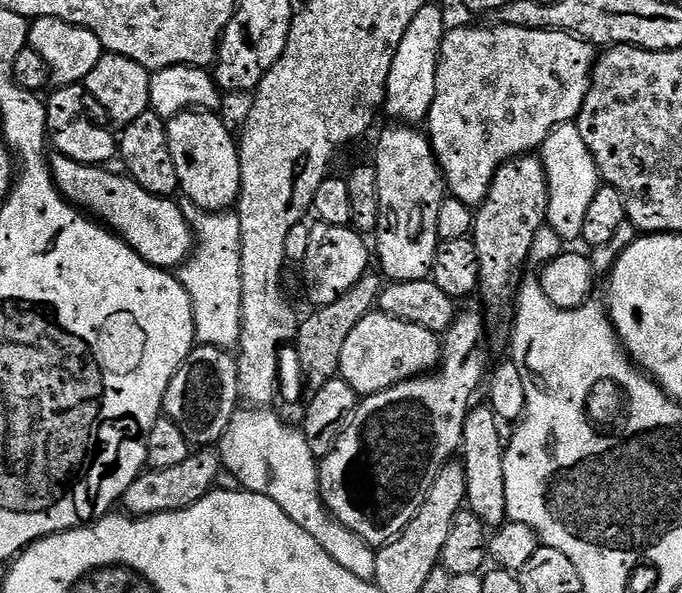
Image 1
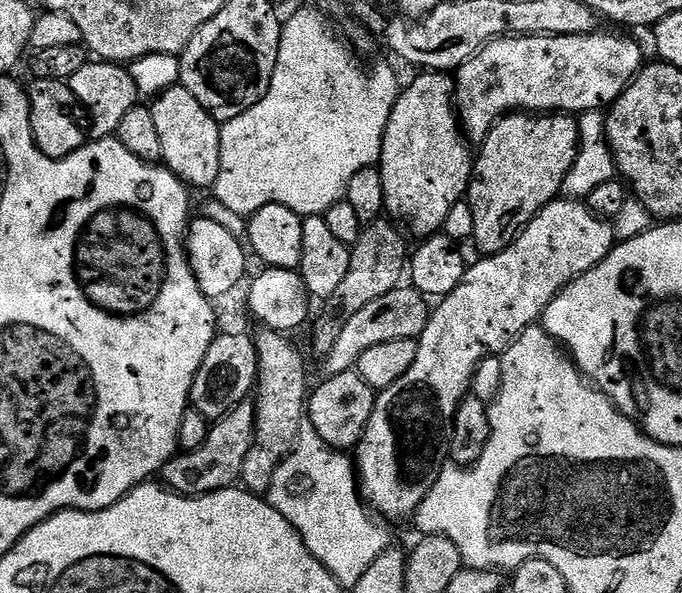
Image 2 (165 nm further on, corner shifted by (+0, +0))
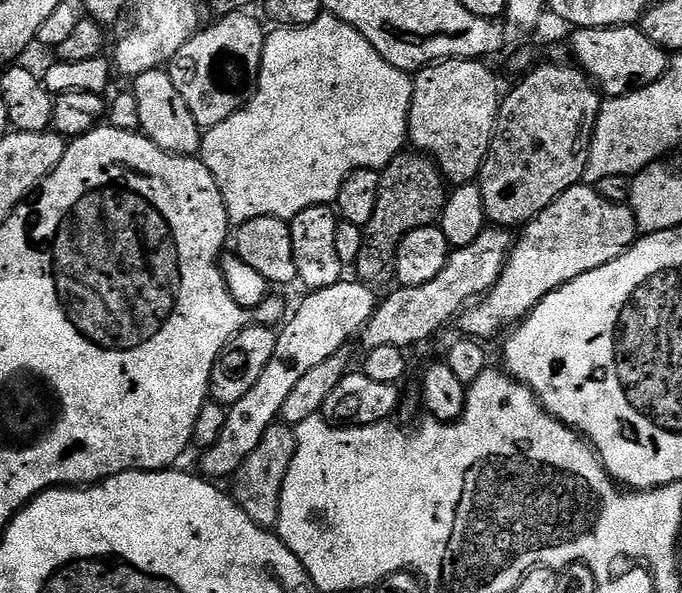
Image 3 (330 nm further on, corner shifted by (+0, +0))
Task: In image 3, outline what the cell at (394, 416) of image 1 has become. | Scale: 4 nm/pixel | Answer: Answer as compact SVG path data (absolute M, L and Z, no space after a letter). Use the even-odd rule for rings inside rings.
M584 182L554 198L542 214L523 225L520 234L508 253L508 261L498 282L494 282L485 296L460 313L458 325L465 337L488 342L491 336L511 329L525 320L534 306L546 298L546 294L569 284L584 272L598 270L598 266L614 262L614 258L621 256L638 239L636 219L631 208L627 204L606 202L595 187Z

